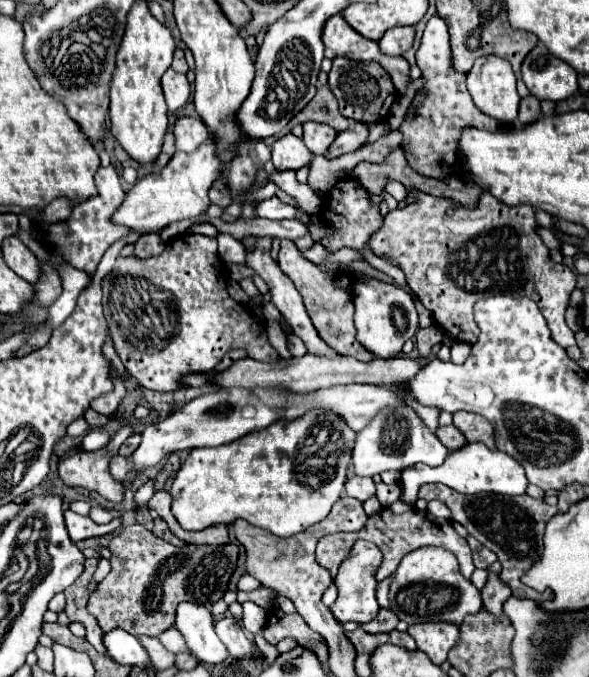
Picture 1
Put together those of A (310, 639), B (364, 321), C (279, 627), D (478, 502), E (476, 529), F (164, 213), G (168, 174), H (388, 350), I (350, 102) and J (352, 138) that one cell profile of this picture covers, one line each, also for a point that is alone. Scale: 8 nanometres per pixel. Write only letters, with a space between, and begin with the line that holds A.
A C
B H
D E
F G
I
J

